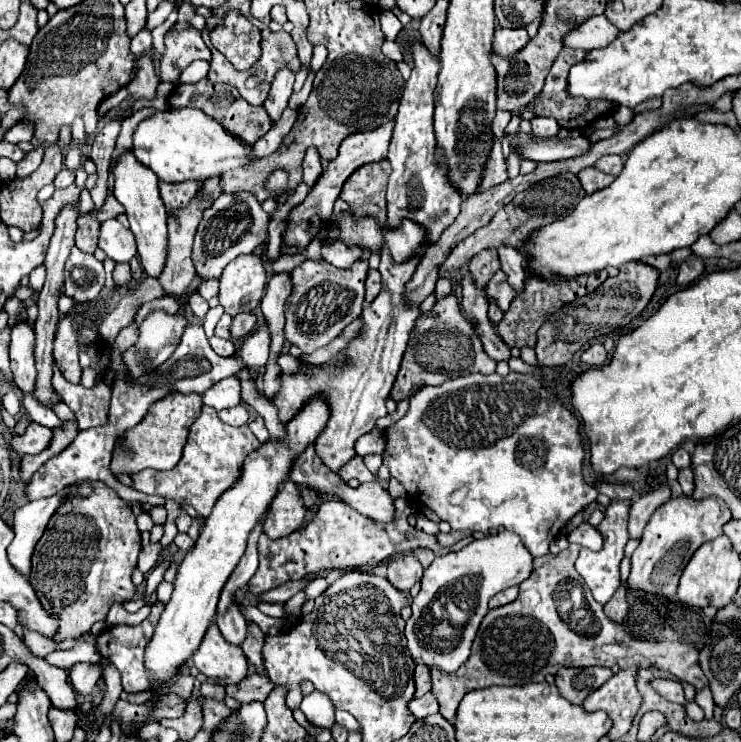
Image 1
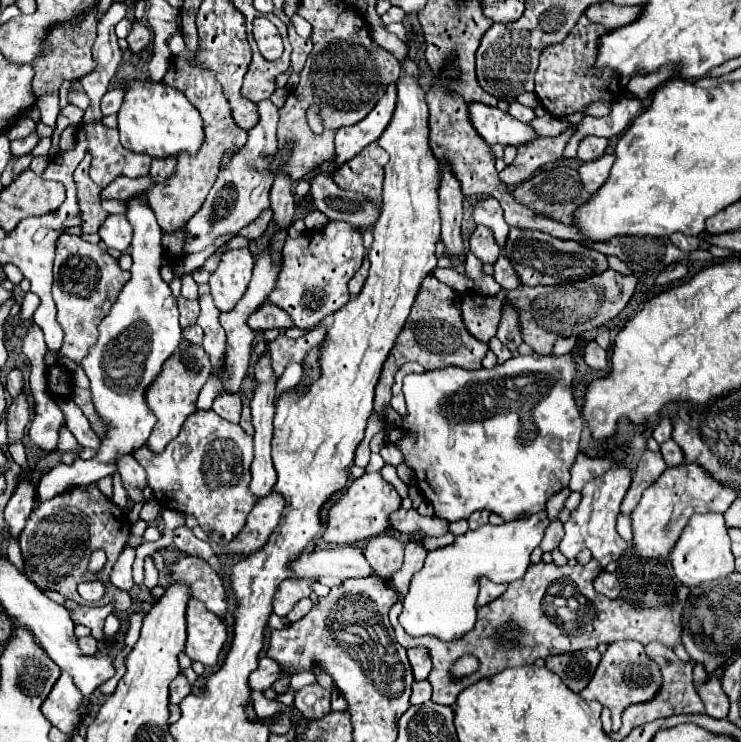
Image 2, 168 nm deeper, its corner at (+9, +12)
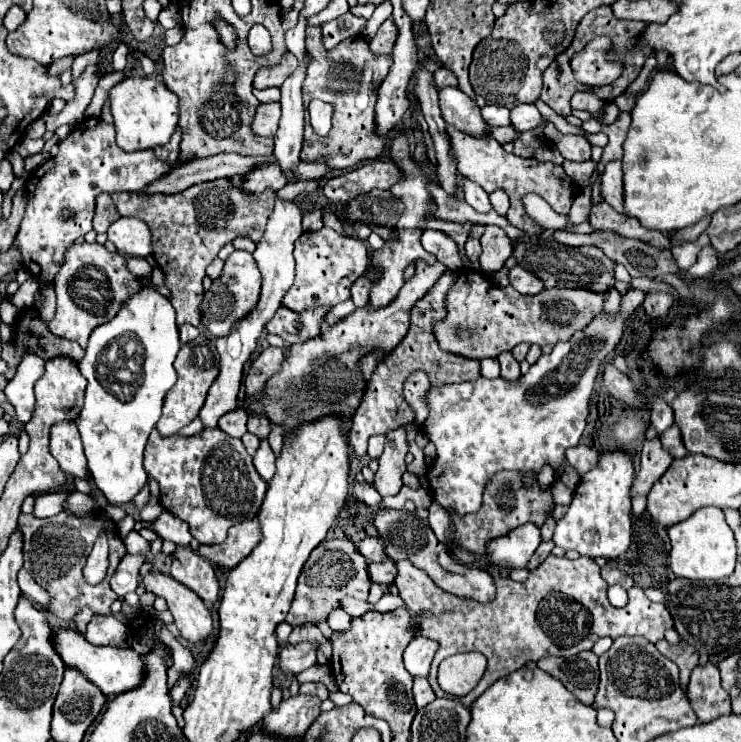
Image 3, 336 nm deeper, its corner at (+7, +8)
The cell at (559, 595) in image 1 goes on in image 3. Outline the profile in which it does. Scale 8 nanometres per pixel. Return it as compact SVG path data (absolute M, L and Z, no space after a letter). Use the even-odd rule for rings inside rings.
M548 556L536 570L532 570L526 582L498 580L498 576L494 576L498 588L498 598L494 604L474 604L472 600L462 600L458 596L454 598L438 588L432 578L426 576L424 570L416 568L410 560L398 560L396 568L398 574L394 584L406 608L416 614L424 610L432 612L432 618L424 618L420 622L414 638L426 636L440 644L428 676L438 698L444 696L444 690L438 686L436 672L438 664L446 656L478 650L488 658L488 670L484 672L482 682L470 694L460 698L464 706L470 706L498 678L508 676L528 662L538 662L544 656L574 656L582 650L592 650L596 640L604 636L644 636L654 644L664 638L668 628L674 628L668 608L648 600L642 588L630 588L628 604L624 608L614 608L608 602L608 586L600 576L600 568L590 556L580 556L578 560Z

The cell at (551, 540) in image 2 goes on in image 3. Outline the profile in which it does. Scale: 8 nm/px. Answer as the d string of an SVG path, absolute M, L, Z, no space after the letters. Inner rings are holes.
M544 540L540 546L538 546L538 550L534 552L534 556L530 558L530 564L528 564L528 570L534 570L534 568L538 568L548 556L550 556L550 552L552 552L552 548L554 548L554 540Z

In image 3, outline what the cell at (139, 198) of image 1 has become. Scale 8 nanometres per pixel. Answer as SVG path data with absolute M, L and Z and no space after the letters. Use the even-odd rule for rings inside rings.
M150 276L142 278L140 284L142 284L140 290L120 306L118 314L112 320L94 328L88 340L86 354L78 362L80 374L88 380L88 386L82 412L76 418L76 426L82 436L88 468L94 476L96 486L106 494L108 504L128 504L144 486L148 474L142 468L142 452L150 432L160 420L164 396L176 382L176 372L172 366L180 350L176 312L170 300L152 286Z

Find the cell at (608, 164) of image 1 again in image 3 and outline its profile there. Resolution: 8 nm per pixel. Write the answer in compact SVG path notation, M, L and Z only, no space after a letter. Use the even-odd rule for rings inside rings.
M548 122L546 130L544 130L548 142L554 142L554 146L562 152L562 156L566 160L574 160L574 162L584 162L590 160L590 150L592 144L584 138L584 136L572 136L572 134L560 134L556 130L554 124Z

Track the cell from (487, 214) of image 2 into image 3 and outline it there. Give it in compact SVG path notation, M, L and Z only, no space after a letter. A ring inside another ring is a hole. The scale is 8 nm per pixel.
M464 180L464 198L476 212L490 212L492 210L490 198L484 192L484 188L478 188L478 184L474 184L470 180Z

